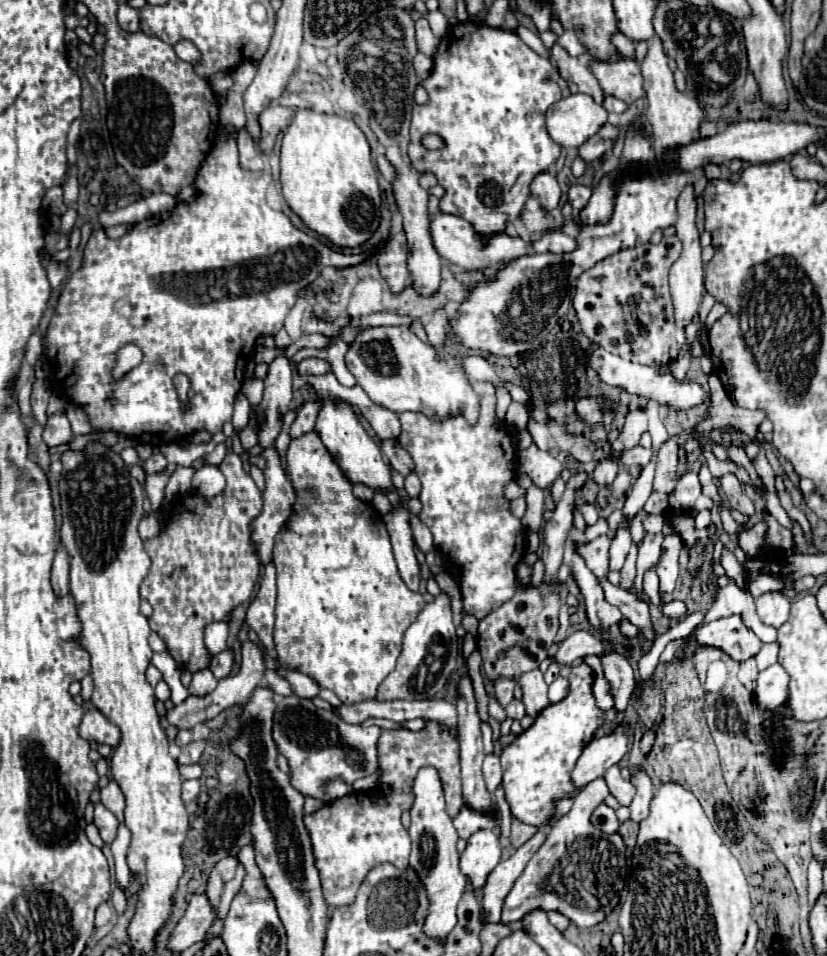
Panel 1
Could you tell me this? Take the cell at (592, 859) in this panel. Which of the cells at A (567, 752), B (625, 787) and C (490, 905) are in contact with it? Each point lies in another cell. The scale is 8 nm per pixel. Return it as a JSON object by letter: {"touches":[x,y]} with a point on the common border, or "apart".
{"A":{"touches":[567,811]},"B":{"touches":[606,785]},"C":{"touches":[518,876]}}

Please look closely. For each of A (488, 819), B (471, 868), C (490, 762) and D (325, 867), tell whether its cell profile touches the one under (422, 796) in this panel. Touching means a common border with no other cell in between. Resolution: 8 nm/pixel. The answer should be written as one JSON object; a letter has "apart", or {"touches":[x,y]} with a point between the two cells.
{"A":{"touches":[455,828]},"B":{"touches":[461,870]},"C":"apart","D":{"touches":[441,788]}}

